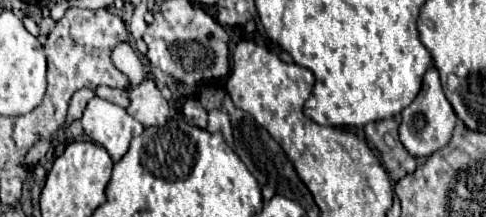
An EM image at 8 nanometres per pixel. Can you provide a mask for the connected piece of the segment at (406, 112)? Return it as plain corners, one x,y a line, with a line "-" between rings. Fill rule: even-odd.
431,65
423,77
423,85
421,85
419,95
413,99
413,103
409,107
405,107
401,111
401,127
399,127
401,143
415,157
431,155
449,143
449,137
453,135
455,123
457,123
457,115
455,115
451,103
447,101
447,97
443,95
437,69

